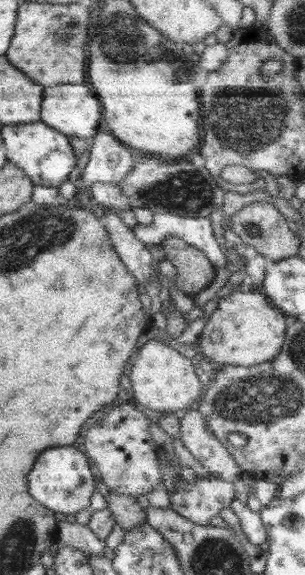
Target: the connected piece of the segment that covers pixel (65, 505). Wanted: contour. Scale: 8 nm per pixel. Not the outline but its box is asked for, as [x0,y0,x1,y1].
[32,446,96,516]

